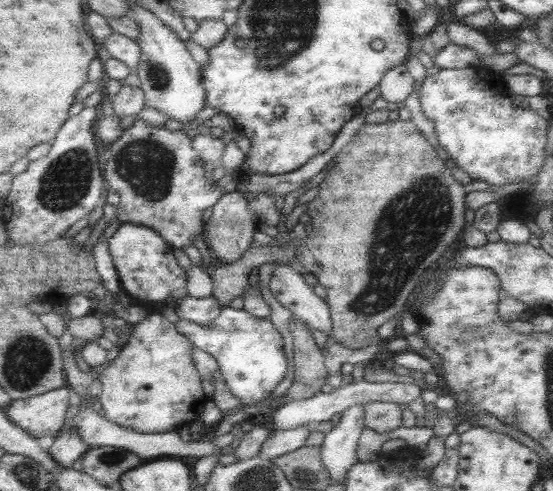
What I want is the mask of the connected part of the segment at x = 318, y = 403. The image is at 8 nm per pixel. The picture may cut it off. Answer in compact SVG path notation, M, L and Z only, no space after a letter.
M366 380L359 382L343 383L339 388L335 388L330 393L317 392L313 397L307 399L298 399L288 401L272 412L271 423L273 423L273 430L286 430L296 427L311 425L315 427L321 421L330 420L336 413L343 413L345 409L353 407L354 405L365 405L373 402L389 402L389 403L411 403L415 398L421 395L423 390L419 385L413 383L400 382L383 382L370 383Z

